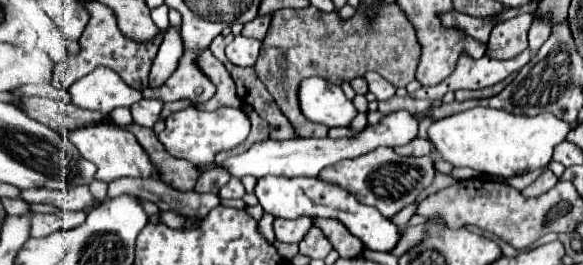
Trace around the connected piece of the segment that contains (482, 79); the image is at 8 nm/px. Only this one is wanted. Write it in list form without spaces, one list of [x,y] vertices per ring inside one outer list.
[[[530,49],[516,55],[514,59],[506,59],[506,61],[496,61],[496,59],[490,59],[488,55],[484,55],[480,59],[472,59],[470,55],[462,53],[454,73],[448,79],[444,79],[442,83],[438,83],[434,87],[422,87],[416,93],[412,93],[412,97],[434,101],[434,99],[442,99],[448,91],[490,87],[490,85],[506,79],[510,73],[520,71],[530,61],[530,57],[532,57]]]

